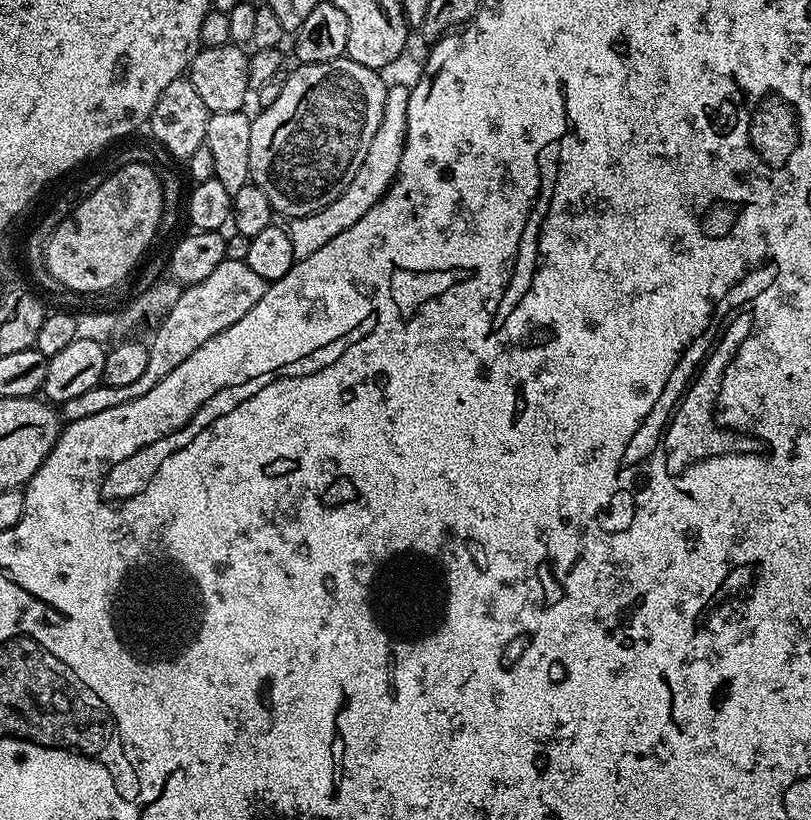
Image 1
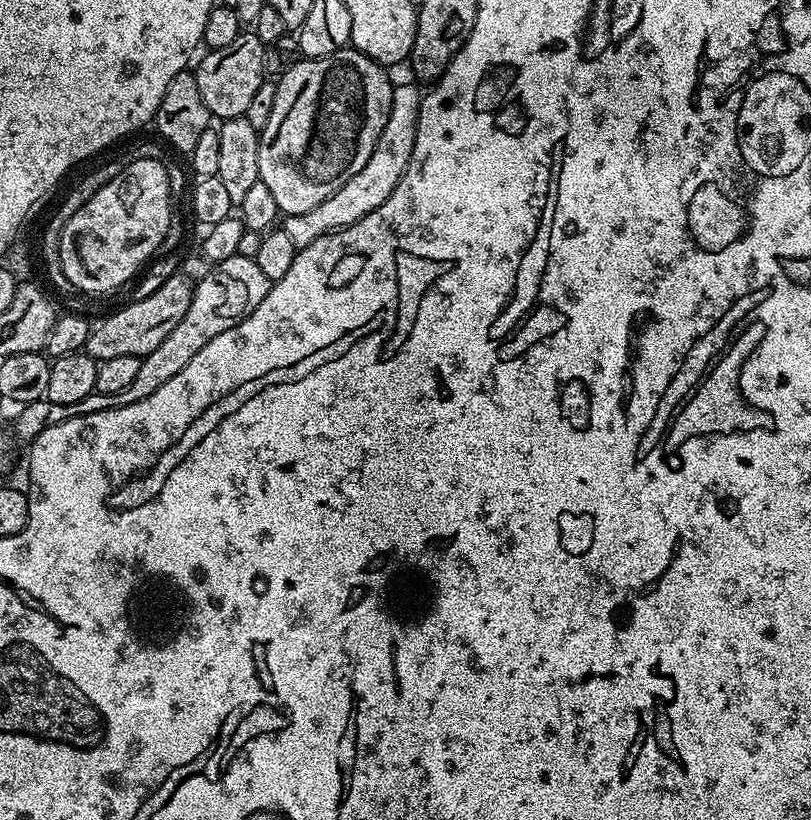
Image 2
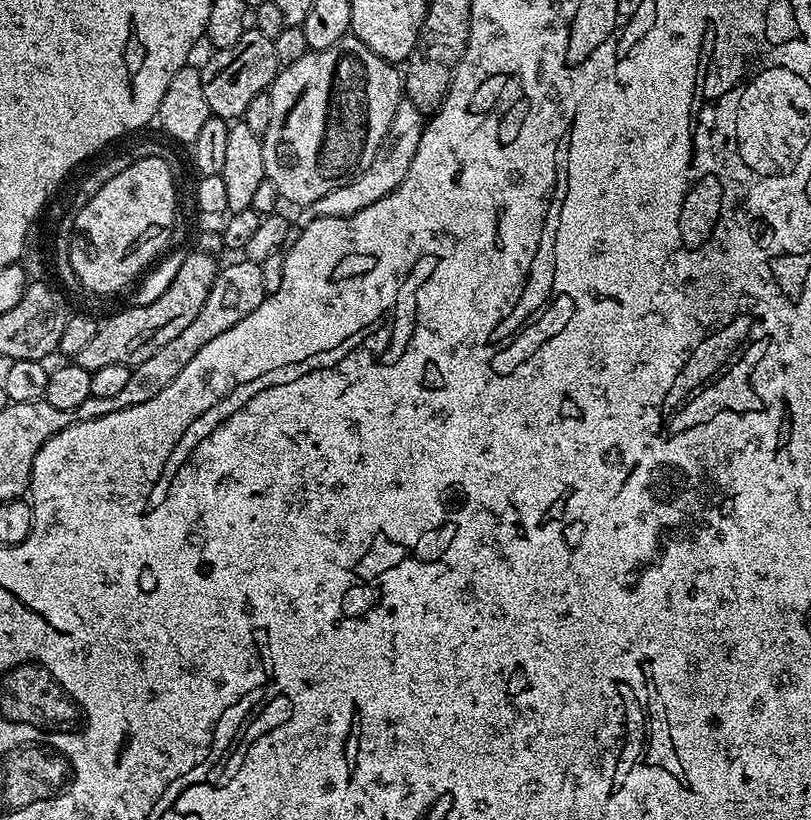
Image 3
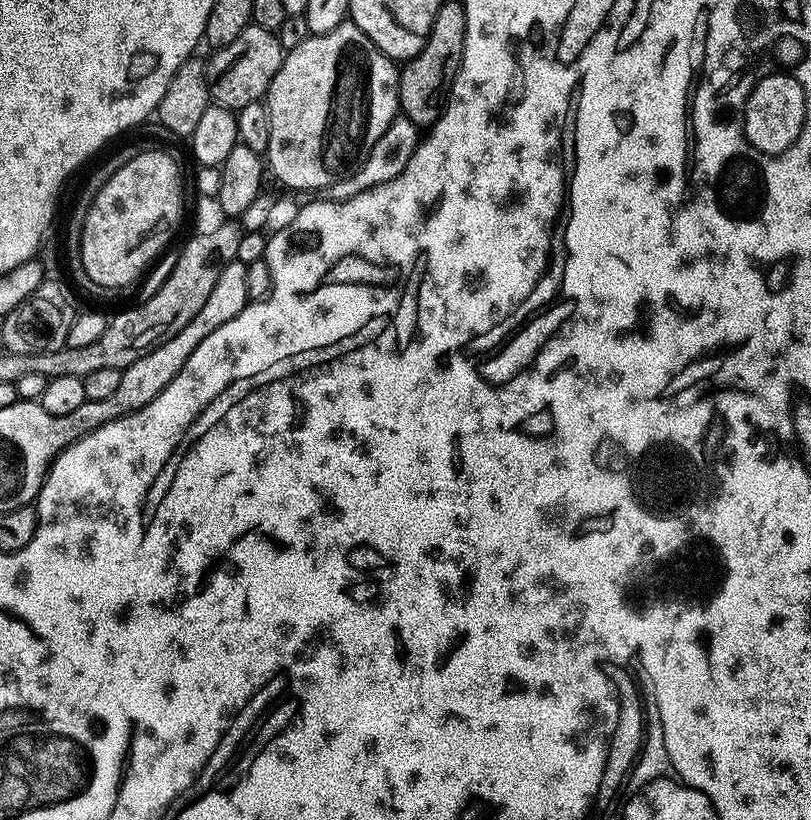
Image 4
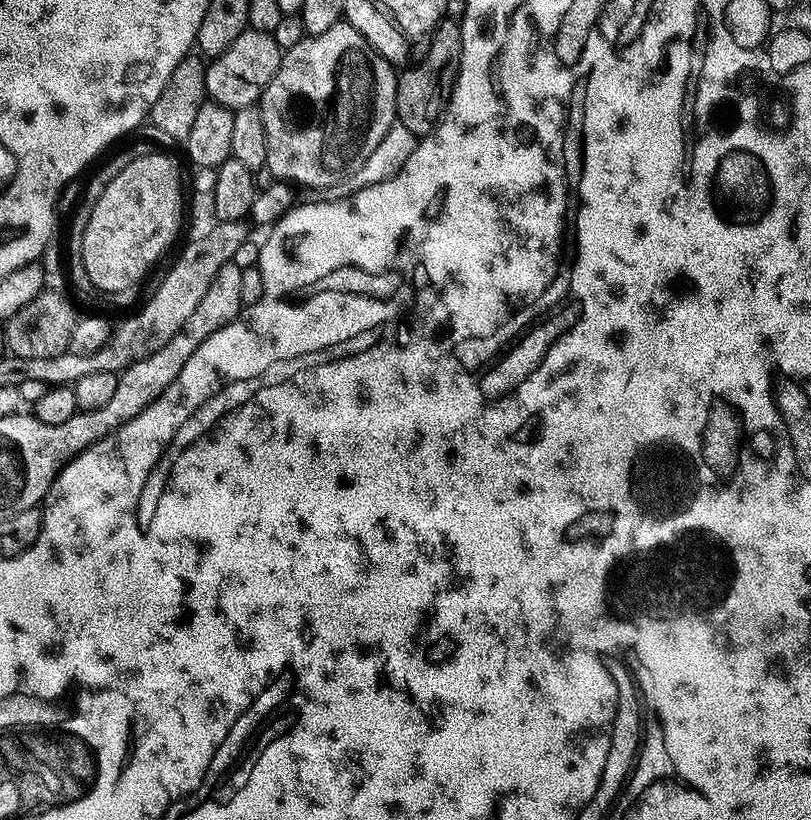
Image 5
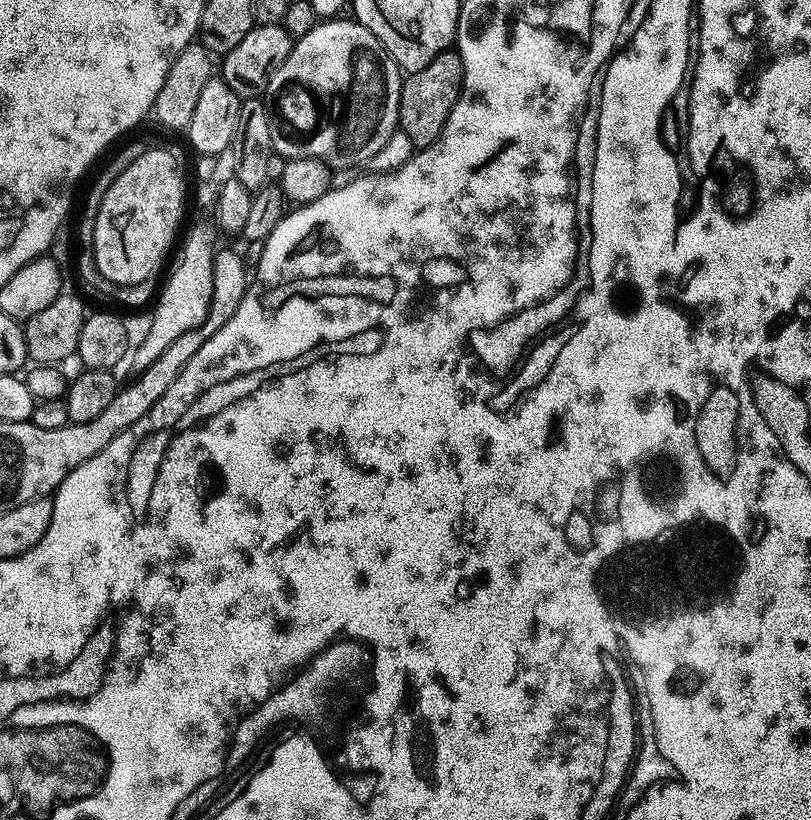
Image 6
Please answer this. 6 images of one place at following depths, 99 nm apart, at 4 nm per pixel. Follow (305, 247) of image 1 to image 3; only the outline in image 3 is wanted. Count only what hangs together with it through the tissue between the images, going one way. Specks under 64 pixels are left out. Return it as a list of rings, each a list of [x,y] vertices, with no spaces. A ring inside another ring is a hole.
[[[407,98],[401,99],[398,110],[394,110],[394,118],[390,118],[390,130],[386,130],[370,166],[366,166],[366,170],[362,170],[362,174],[355,176],[348,184],[338,186],[322,194],[322,198],[303,205],[299,209],[299,223],[306,225],[318,218],[349,216],[358,210],[366,210],[366,206],[378,202],[378,198],[393,192],[406,178],[410,162],[414,162],[414,153],[418,151],[418,142],[422,142],[425,123],[426,118],[418,110],[418,106],[414,106],[414,102],[410,102]]]

